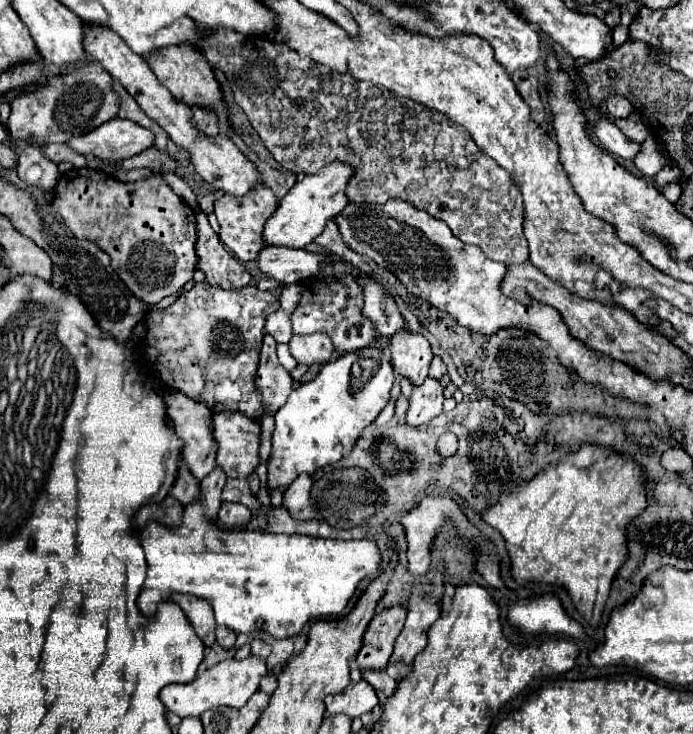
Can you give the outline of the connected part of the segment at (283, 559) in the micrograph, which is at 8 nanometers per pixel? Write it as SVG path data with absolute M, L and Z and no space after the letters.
M216 467L208 477L202 479L200 483L200 497L192 503L188 503L184 507L184 515L182 515L182 525L176 525L176 527L166 527L166 525L160 525L156 521L148 521L146 527L142 531L138 531L138 539L140 539L140 545L144 547L144 553L146 553L146 559L150 561L150 575L146 577L144 581L144 587L142 587L142 593L140 593L140 601L138 601L138 609L148 617L148 615L154 615L158 605L168 601L174 593L188 593L188 595L194 595L194 597L200 597L200 599L206 599L212 609L214 609L214 617L216 617L216 623L218 625L224 625L228 629L234 629L236 633L254 633L256 629L258 631L268 631L272 637L276 639L288 639L288 637L294 637L302 631L302 627L318 617L326 617L326 615L342 615L344 609L348 607L352 595L356 593L358 585L362 579L374 575L376 571L380 571L380 561L382 561L382 555L380 555L380 549L376 545L376 541L372 539L362 539L362 541L340 541L340 539L314 539L314 537L308 537L308 535L270 535L270 533L262 533L262 531L246 531L246 529L240 529L240 531L226 531L218 525L218 519L216 519L216 513L218 513L218 503L220 503L220 493L222 493L222 487L226 483L226 475L222 475L222 471Z

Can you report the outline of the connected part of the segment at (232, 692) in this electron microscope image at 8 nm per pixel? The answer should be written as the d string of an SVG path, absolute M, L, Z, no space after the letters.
M246 657L242 661L238 659L226 659L210 669L206 669L200 677L196 677L192 683L180 685L170 683L160 691L160 699L166 705L168 711L176 713L178 717L200 717L204 711L214 707L242 707L254 691L258 691L260 679L266 675L266 663L260 657Z

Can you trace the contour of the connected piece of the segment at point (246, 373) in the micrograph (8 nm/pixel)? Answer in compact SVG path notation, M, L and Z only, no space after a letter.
M206 281L196 283L192 291L178 297L170 307L146 315L142 355L166 387L204 403L212 413L234 411L258 419L262 397L254 389L254 375L266 317L278 307L278 297L272 291L260 291L256 285L226 291Z

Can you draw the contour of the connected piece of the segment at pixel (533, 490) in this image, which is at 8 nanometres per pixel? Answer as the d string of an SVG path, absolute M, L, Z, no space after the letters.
M582 445L578 453L568 455L558 465L538 473L534 481L522 483L510 495L502 495L498 505L482 511L482 517L504 535L506 549L512 557L512 575L518 583L542 581L566 587L576 609L591 626L596 627L608 599L612 579L626 559L626 523L646 505L644 477L632 459L614 455L610 449L596 445Z

